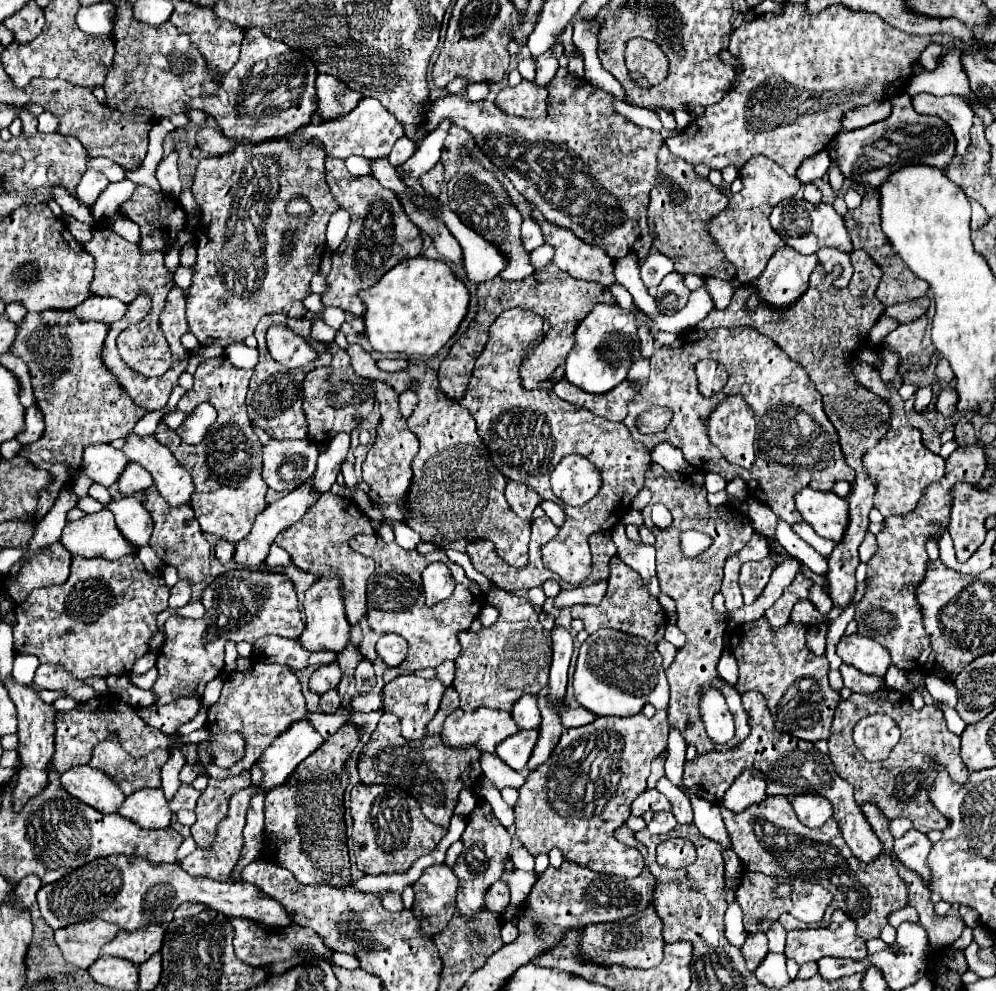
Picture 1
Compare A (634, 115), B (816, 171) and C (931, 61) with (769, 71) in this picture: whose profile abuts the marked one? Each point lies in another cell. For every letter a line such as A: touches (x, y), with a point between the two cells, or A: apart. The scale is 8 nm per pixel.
A: touches (671, 135)
B: touches (809, 157)
C: touches (922, 50)

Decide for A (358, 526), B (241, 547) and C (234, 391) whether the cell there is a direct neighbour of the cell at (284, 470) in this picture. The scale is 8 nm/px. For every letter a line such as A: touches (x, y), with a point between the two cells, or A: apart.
A: apart
B: touches (298, 486)
C: touches (261, 467)

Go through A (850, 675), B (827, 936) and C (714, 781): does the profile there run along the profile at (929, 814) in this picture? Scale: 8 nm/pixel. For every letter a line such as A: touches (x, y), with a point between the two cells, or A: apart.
A: touches (868, 693)
B: apart
C: touches (843, 778)

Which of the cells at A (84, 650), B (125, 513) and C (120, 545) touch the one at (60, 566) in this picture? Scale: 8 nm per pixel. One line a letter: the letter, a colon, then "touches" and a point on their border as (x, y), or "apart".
A: touches (50, 585)
B: apart
C: touches (65, 547)

